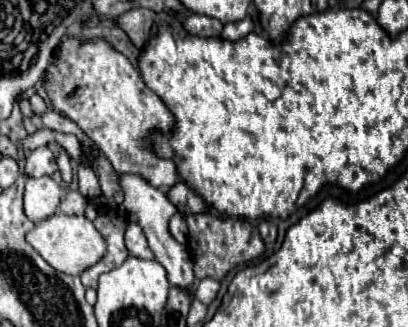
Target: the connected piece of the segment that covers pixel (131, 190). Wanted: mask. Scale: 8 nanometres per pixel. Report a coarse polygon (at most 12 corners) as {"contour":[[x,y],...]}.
{"contour":[[118,174],[136,222],[172,286],[192,288],[192,254],[168,220],[178,212],[138,174]]}

